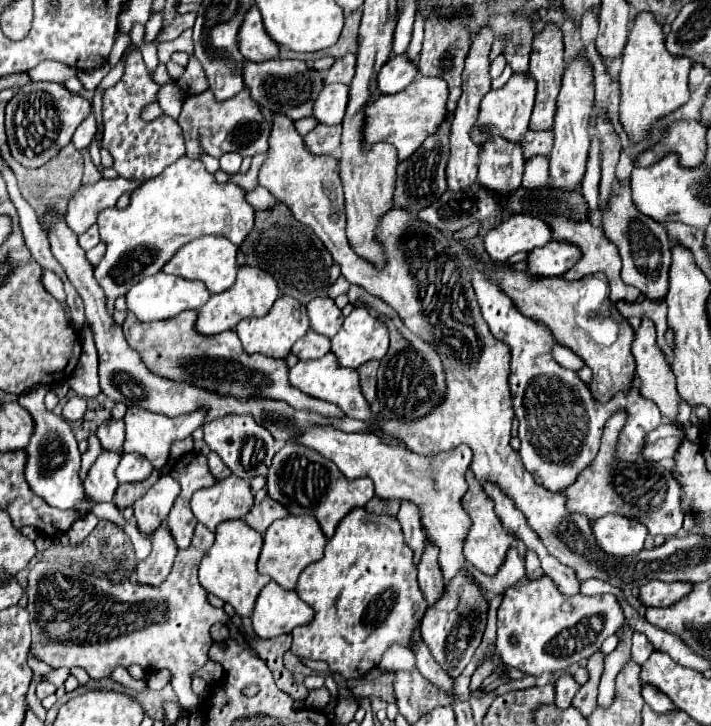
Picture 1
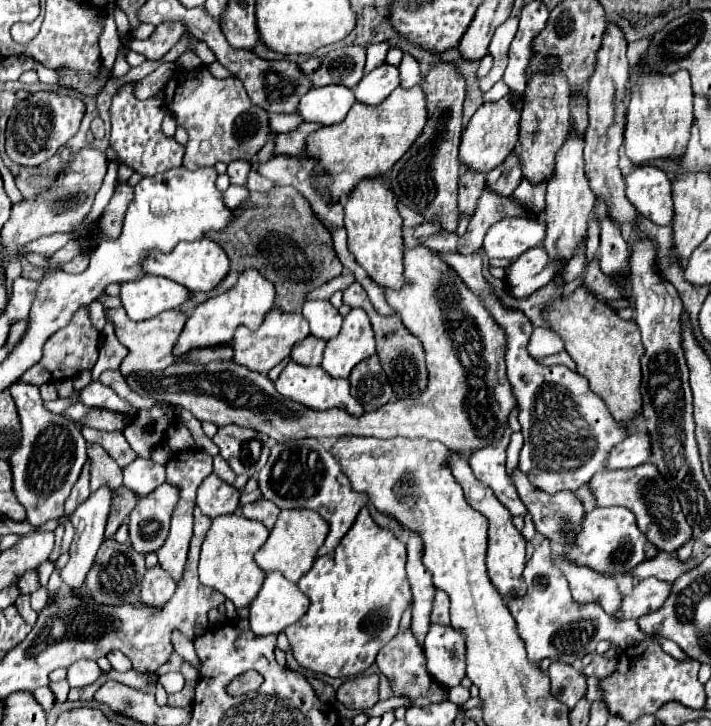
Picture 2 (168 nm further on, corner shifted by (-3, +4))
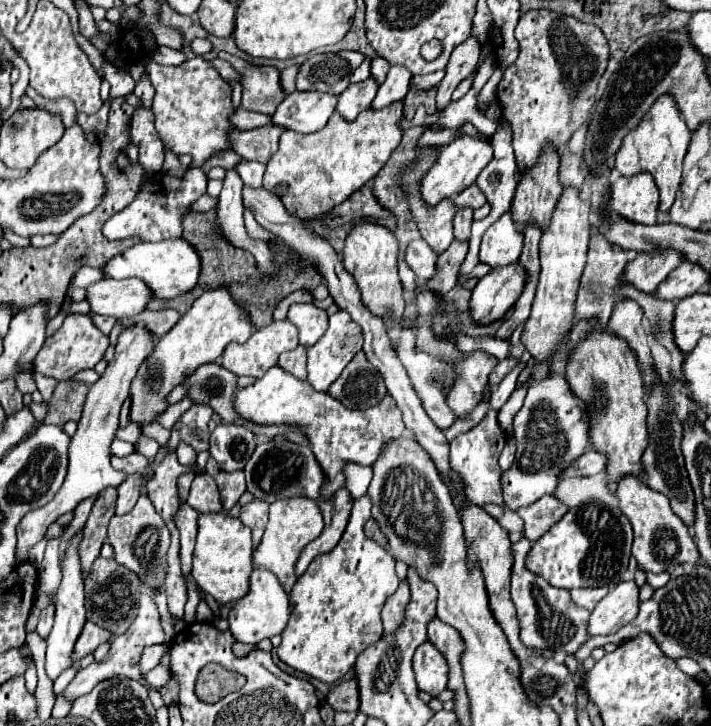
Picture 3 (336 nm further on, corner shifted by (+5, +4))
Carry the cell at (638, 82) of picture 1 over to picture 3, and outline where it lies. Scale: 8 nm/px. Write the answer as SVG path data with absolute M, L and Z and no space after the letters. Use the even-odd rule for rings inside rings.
M664 95L664 97L660 97L660 101L656 101L656 105L652 105L652 109L646 113L644 121L640 121L636 131L624 139L624 143L616 155L616 169L624 177L632 177L642 171L648 171L654 177L656 187L660 191L658 209L666 213L666 211L670 211L674 199L678 197L682 161L688 151L688 143L690 143L688 127L684 125L680 111L676 111L676 103L672 101L672 97Z

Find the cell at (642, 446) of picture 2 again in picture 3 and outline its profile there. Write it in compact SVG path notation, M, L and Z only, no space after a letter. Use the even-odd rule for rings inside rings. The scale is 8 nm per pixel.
M592 449L584 453L582 457L578 457L570 467L566 467L560 477L566 479L566 477L576 477L576 475L598 475L598 473L604 473L604 455Z

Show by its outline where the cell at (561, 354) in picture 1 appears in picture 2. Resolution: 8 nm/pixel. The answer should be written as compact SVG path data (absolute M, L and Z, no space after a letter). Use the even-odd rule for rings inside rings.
M536 327L534 333L532 333L532 341L528 343L528 351L536 359L556 355L556 353L562 351L562 341L560 341L560 337L556 333L550 333L550 329Z

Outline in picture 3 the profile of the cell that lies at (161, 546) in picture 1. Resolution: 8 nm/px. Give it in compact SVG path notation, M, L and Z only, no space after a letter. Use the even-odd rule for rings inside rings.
M142 595L140 597L140 607L138 607L138 617L136 621L128 627L128 633L116 637L112 641L112 647L108 651L108 655L102 659L102 661L92 661L86 669L78 669L76 677L72 679L72 683L62 691L64 699L68 701L74 701L78 699L80 695L84 693L90 693L92 687L96 687L96 683L108 679L108 677L130 677L130 679L136 679L138 683L144 685L142 677L140 677L140 655L146 647L150 645L158 645L158 643L164 643L164 631L160 627L160 615L158 615L158 607L154 603L154 597L152 595Z

